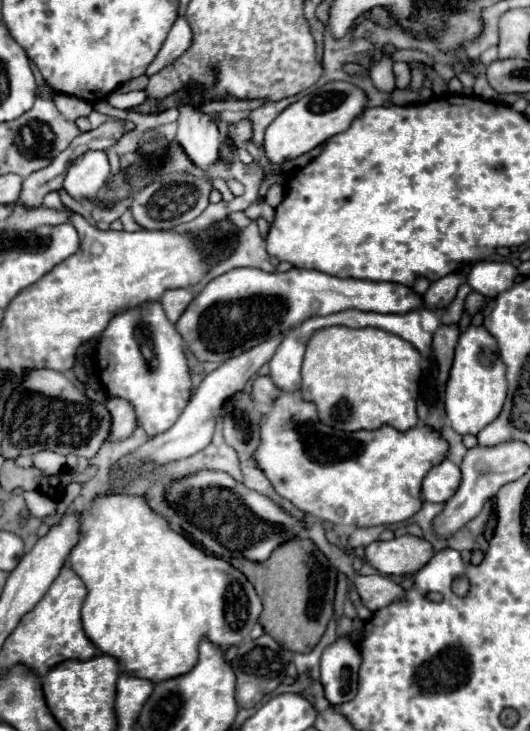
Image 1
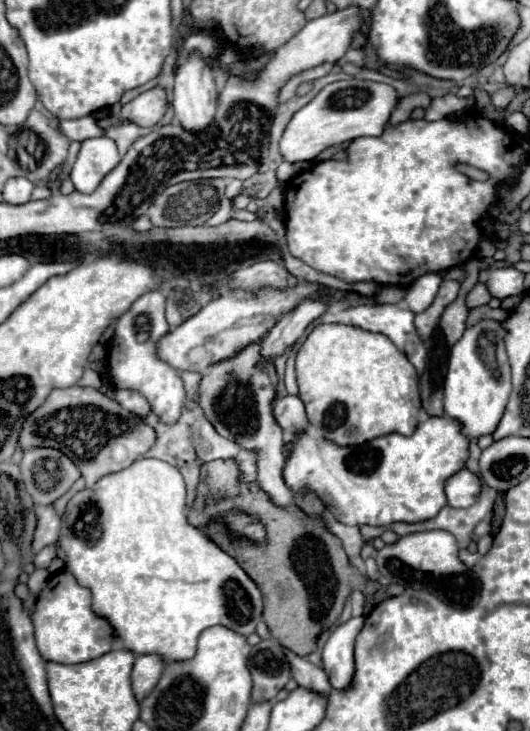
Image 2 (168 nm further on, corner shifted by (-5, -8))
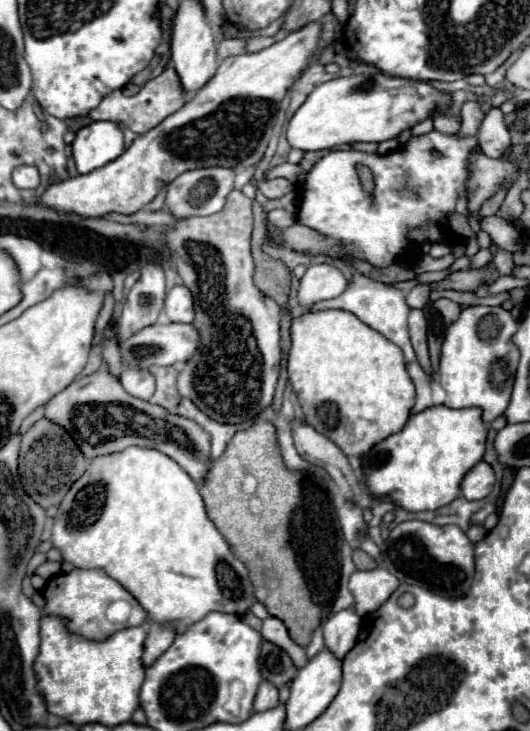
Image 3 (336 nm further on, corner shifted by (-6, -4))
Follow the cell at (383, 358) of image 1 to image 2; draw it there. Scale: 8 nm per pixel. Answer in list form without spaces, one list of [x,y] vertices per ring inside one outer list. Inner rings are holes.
[[[317,325],[297,353],[297,383],[299,397],[303,395],[307,409],[309,425],[337,445],[361,445],[373,437],[389,433],[411,435],[419,425],[419,375],[407,361],[405,353],[401,353],[381,333],[369,333],[349,325]]]

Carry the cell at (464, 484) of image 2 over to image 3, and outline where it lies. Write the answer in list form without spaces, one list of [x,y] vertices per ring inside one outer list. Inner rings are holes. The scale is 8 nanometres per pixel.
[[[480,461],[478,465],[474,465],[474,467],[466,473],[466,477],[464,477],[462,485],[460,485],[460,487],[462,487],[462,495],[464,495],[466,499],[470,499],[470,501],[474,501],[474,499],[484,499],[484,497],[492,491],[494,481],[496,481],[494,469],[492,469],[486,461]]]

